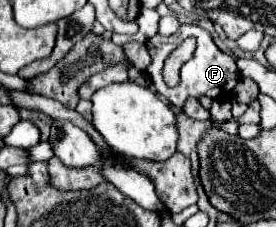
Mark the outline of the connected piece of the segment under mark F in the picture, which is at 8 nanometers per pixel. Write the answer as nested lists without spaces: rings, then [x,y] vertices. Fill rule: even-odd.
[[[182,25],[182,27],[180,27],[174,35],[170,35],[170,37],[156,35],[156,37],[152,37],[152,39],[146,43],[146,47],[148,47],[150,57],[152,57],[152,63],[150,63],[150,67],[146,69],[146,73],[150,75],[150,79],[152,79],[152,83],[154,83],[154,87],[156,87],[156,91],[158,91],[162,97],[166,97],[166,99],[168,99],[174,107],[178,107],[178,109],[184,107],[184,103],[186,103],[188,97],[194,97],[194,99],[200,99],[200,97],[210,97],[210,99],[226,97],[226,95],[230,95],[230,93],[234,91],[234,87],[236,87],[238,79],[240,79],[240,71],[238,71],[238,67],[236,67],[234,57],[228,55],[228,53],[222,53],[222,51],[214,45],[212,35],[210,35],[206,29],[198,27],[198,25]],[[188,37],[198,39],[198,43],[196,43],[196,53],[194,53],[194,57],[190,59],[190,65],[182,65],[180,83],[170,89],[170,87],[164,83],[164,79],[162,79],[164,61],[166,61],[166,57],[168,57],[184,39],[188,39]]]

